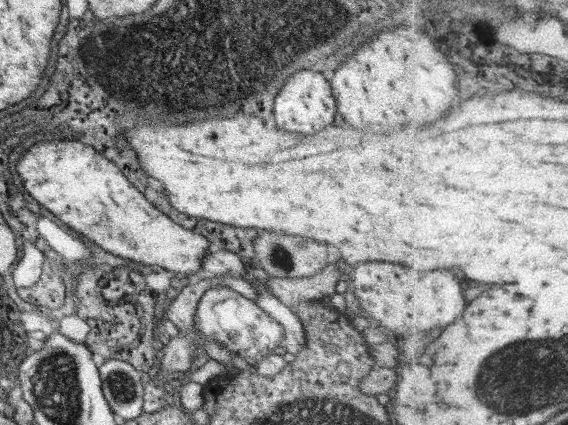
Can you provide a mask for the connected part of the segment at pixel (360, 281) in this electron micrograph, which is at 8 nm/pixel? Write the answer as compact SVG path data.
M363 262L355 268L352 266L349 276L360 311L393 333L433 332L435 328L445 328L459 320L467 306L463 284L451 270L421 272L385 262Z

